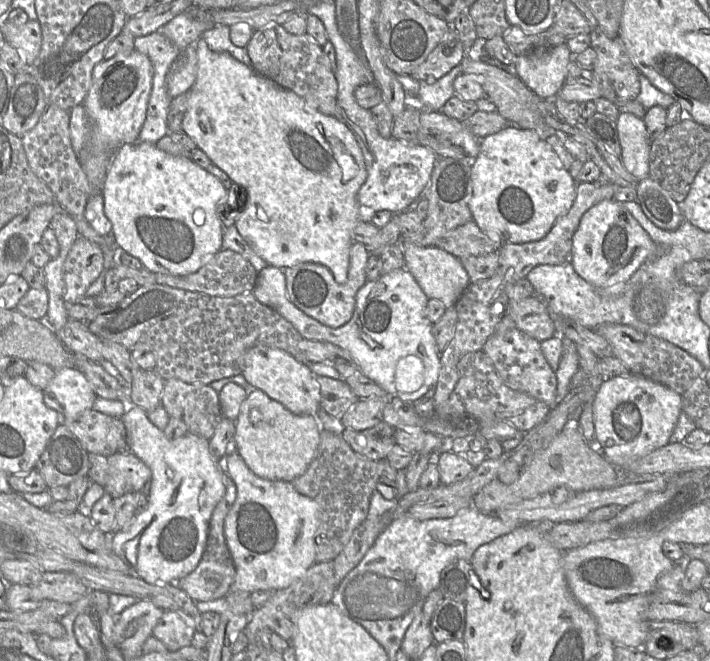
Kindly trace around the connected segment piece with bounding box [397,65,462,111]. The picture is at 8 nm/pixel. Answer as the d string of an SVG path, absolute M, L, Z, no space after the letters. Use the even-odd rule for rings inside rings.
M457 65L431 83L419 82L410 75L397 75L397 79L405 91L405 107L419 104L423 110L441 111L445 103L455 95L453 82L461 73L461 66Z

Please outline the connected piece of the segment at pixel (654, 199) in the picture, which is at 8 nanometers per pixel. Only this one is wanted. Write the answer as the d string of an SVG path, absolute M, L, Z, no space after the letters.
M650 176L638 181L637 202L646 217L658 228L674 231L684 221L678 203Z

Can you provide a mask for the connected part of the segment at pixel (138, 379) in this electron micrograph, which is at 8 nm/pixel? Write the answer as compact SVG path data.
M139 369L130 383L131 402L146 412L153 411L162 404L164 381L155 369Z

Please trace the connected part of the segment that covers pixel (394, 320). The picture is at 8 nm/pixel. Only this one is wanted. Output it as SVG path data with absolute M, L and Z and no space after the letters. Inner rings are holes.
M268 265L258 272L253 294L259 302L273 308L288 320L301 334L302 339L330 342L348 351L357 363L359 370L383 388L389 397L397 397L402 401L413 403L435 387L438 381L441 371L441 352L433 335L434 324L427 316L429 299L406 268L383 275L378 280L367 282L356 295L352 318L339 328L322 325L298 309L288 299L285 274L277 267Z

